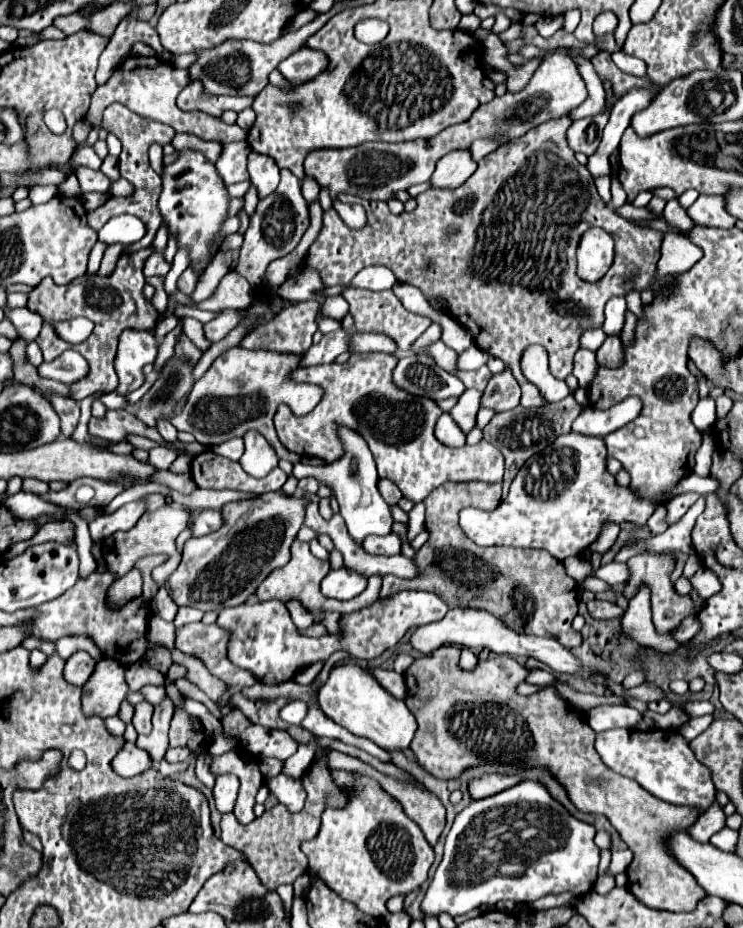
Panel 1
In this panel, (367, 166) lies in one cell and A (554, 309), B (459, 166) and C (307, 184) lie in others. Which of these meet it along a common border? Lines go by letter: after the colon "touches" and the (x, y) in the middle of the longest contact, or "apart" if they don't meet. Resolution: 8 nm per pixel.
A: touches (535, 127)
B: touches (442, 157)
C: touches (313, 179)

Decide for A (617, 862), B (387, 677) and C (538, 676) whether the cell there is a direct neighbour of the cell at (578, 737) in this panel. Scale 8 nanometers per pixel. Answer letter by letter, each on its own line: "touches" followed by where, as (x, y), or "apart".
A: touches (632, 858)
B: touches (406, 686)
C: touches (528, 674)

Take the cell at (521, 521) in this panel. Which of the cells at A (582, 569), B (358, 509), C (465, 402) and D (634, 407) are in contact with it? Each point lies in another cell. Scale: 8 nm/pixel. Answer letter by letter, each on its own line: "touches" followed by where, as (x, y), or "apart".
A: touches (571, 556)
B: apart
C: apart
D: touches (586, 435)

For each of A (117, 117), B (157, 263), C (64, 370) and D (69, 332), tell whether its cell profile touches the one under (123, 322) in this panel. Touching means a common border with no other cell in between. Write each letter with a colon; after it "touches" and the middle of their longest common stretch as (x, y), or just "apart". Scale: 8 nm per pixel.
A: touches (137, 249)
B: touches (143, 264)
C: touches (80, 355)
D: touches (72, 319)

